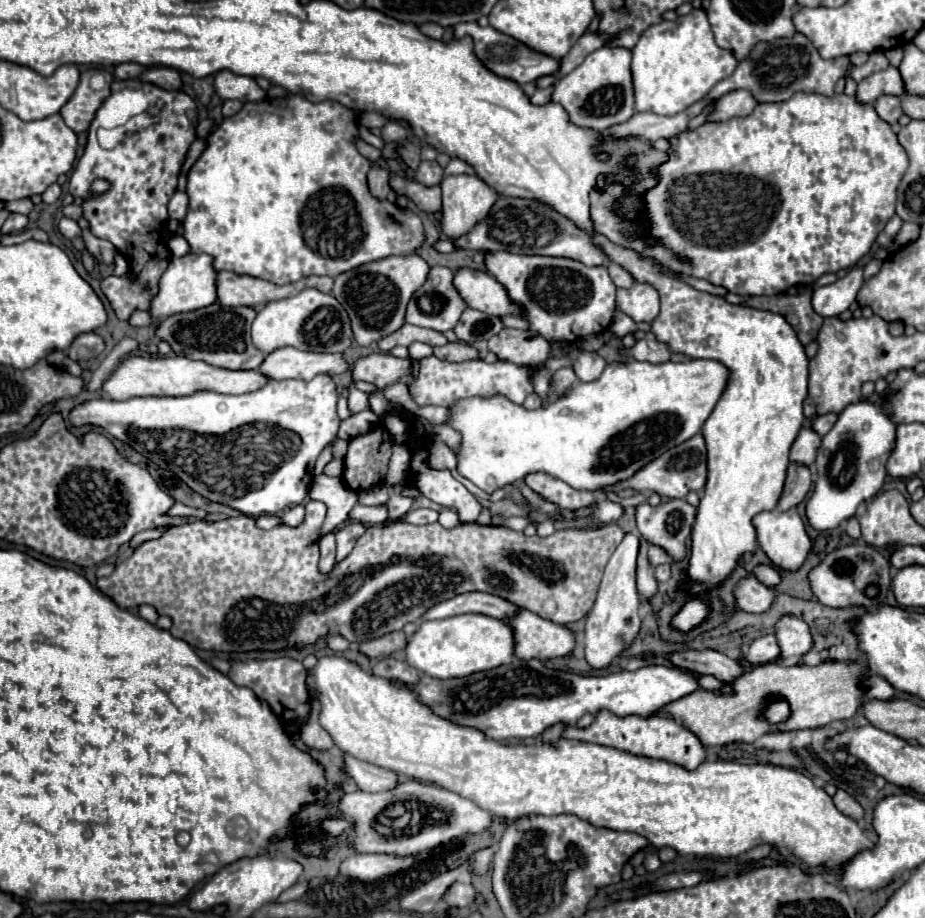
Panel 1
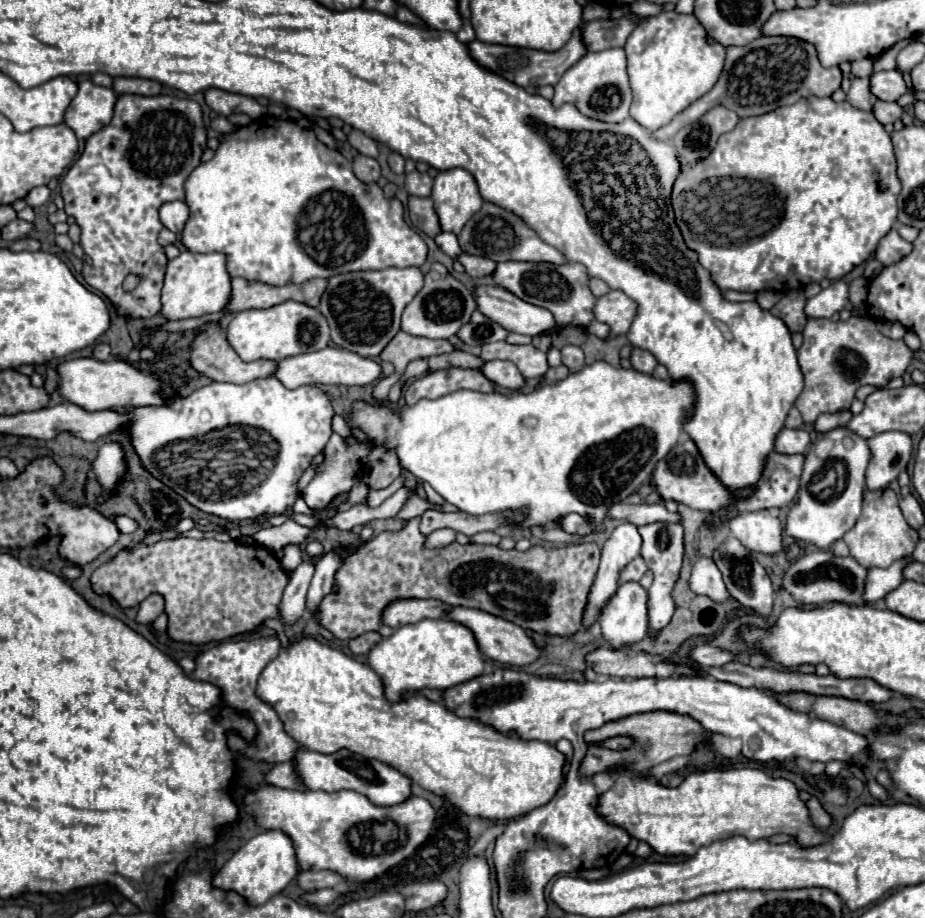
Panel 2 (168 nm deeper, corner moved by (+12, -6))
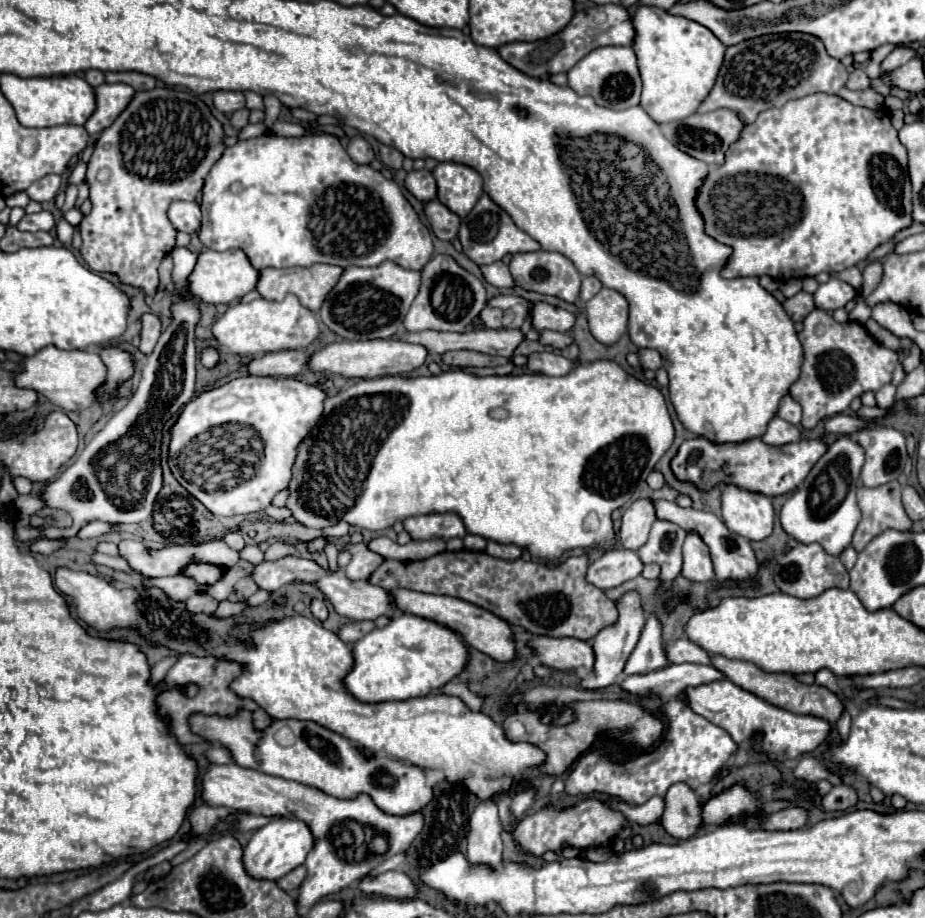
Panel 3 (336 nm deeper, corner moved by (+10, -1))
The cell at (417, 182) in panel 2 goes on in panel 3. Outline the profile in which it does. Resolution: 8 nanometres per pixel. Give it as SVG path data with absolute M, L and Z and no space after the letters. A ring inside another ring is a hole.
M428 169L410 171L404 185L420 201L432 201L436 197L436 181Z

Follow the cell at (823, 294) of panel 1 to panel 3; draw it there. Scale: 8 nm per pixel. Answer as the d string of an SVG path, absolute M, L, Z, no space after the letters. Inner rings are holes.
M830 277L830 281L820 285L818 291L814 293L814 303L818 309L834 311L834 309L844 307L848 301L852 301L854 295L856 291L848 283L844 283L838 277Z

